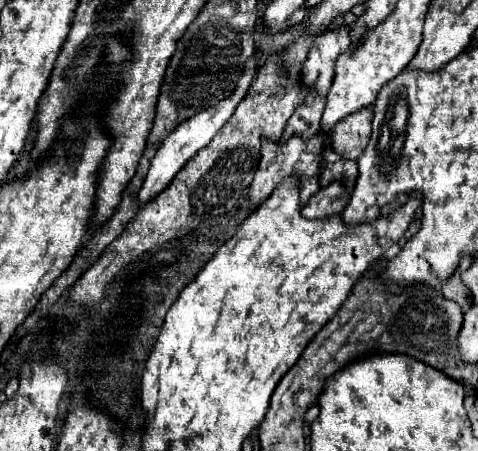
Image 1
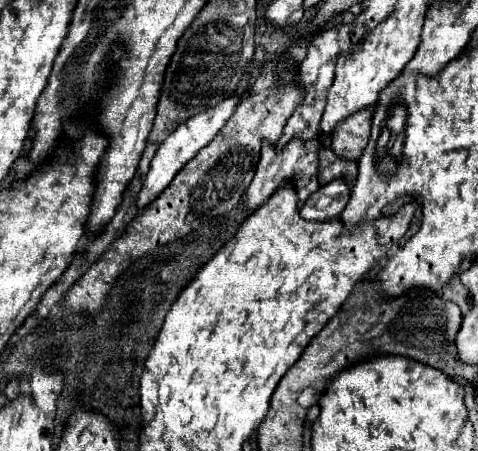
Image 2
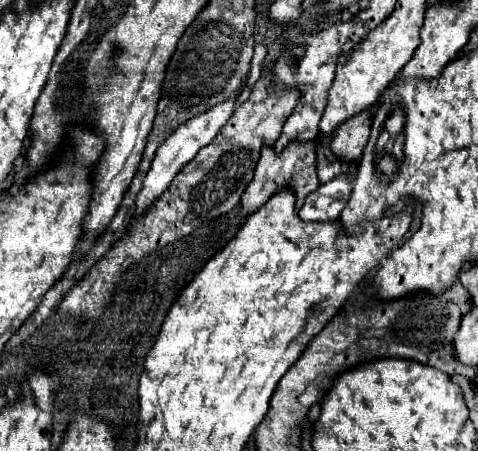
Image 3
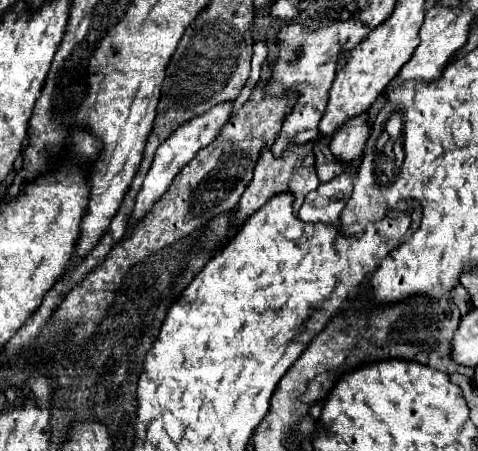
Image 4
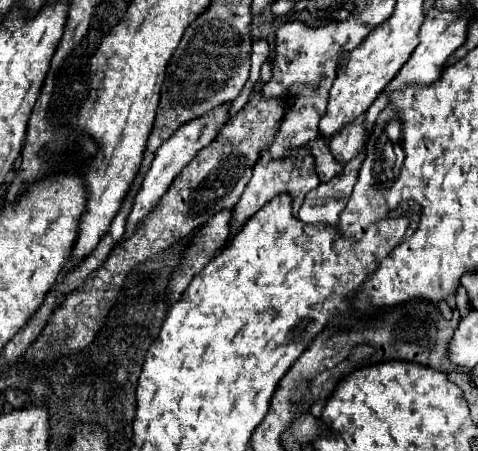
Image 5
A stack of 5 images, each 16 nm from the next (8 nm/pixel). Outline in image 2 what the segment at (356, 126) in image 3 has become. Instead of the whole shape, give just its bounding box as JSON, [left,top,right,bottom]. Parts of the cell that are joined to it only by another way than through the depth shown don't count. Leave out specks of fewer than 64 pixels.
[330,108,372,160]

